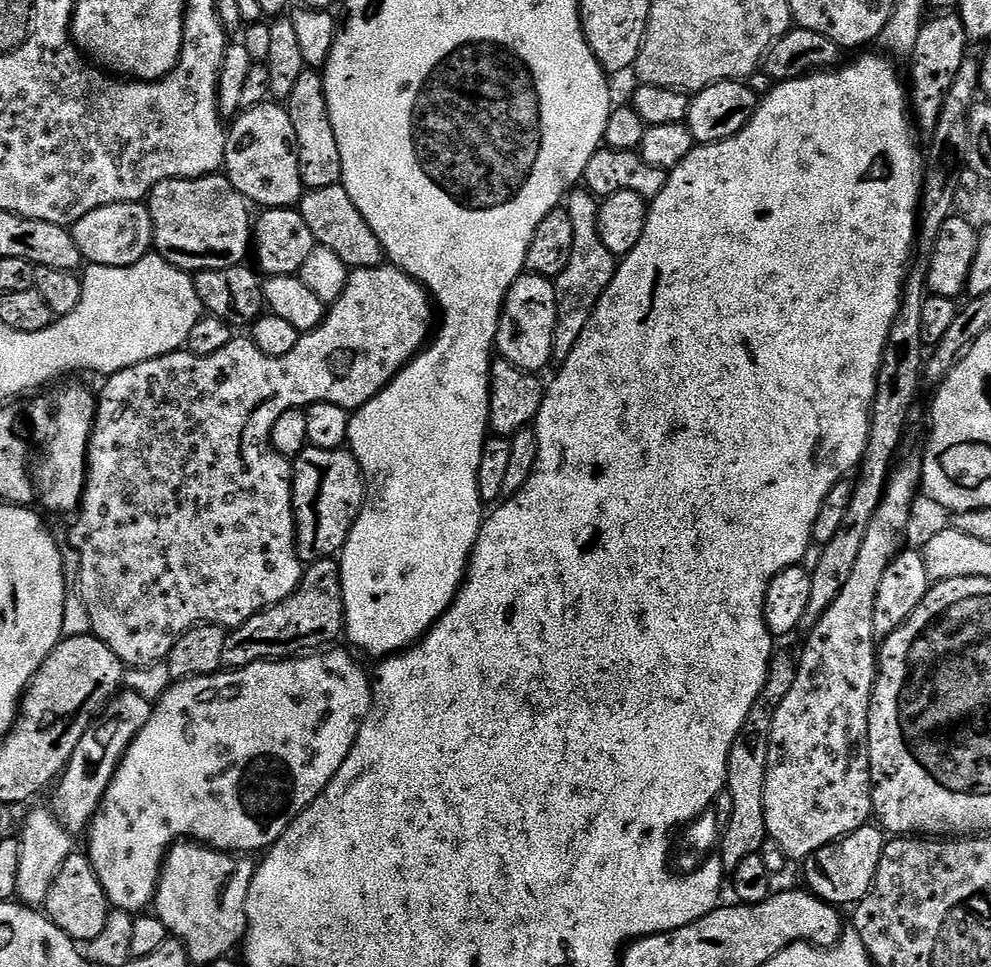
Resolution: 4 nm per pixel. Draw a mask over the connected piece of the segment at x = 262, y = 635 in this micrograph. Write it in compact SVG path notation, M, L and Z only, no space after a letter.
M335 559L319 560L303 569L300 584L282 602L254 614L240 628L233 628L226 638L226 650L222 650L225 669L245 668L259 660L279 660L291 657L301 650L312 650L315 644L341 639L344 632L344 599L340 566Z

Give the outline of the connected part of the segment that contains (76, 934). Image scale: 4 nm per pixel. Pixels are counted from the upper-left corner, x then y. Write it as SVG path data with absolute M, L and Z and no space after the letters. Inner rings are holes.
M72 851L66 862L62 862L62 870L58 870L58 878L54 878L54 886L50 886L50 894L42 908L54 926L71 940L87 942L98 938L98 933L106 926L110 905L102 890L102 882L98 882L98 874L94 874L94 866L83 851Z

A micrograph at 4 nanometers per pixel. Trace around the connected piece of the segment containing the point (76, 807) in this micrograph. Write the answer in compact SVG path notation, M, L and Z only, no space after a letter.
M121 690L112 697L112 701L100 713L92 727L86 730L86 734L82 734L78 750L74 750L68 767L55 785L54 811L69 832L83 833L92 823L126 750L132 745L142 726L146 726L153 707L153 701L142 698L142 694Z

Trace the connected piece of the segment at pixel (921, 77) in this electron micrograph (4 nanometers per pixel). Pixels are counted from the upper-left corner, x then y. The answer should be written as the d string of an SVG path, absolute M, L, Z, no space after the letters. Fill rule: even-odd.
M955 11L932 14L925 19L922 30L918 33L918 42L914 42L908 76L906 72L906 84L910 89L910 112L914 117L915 127L921 133L924 131L925 134L931 134L938 126L947 92L954 85L958 68L969 55L968 44L970 45L968 31Z

